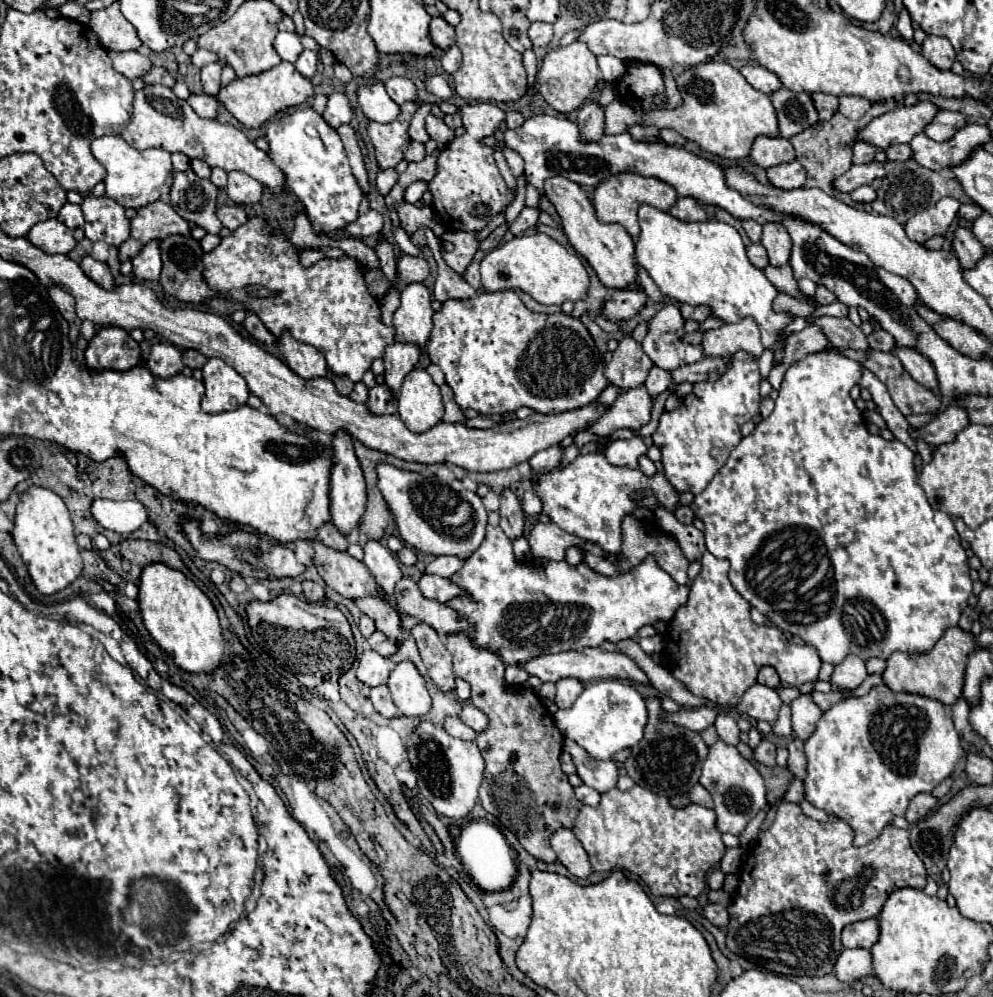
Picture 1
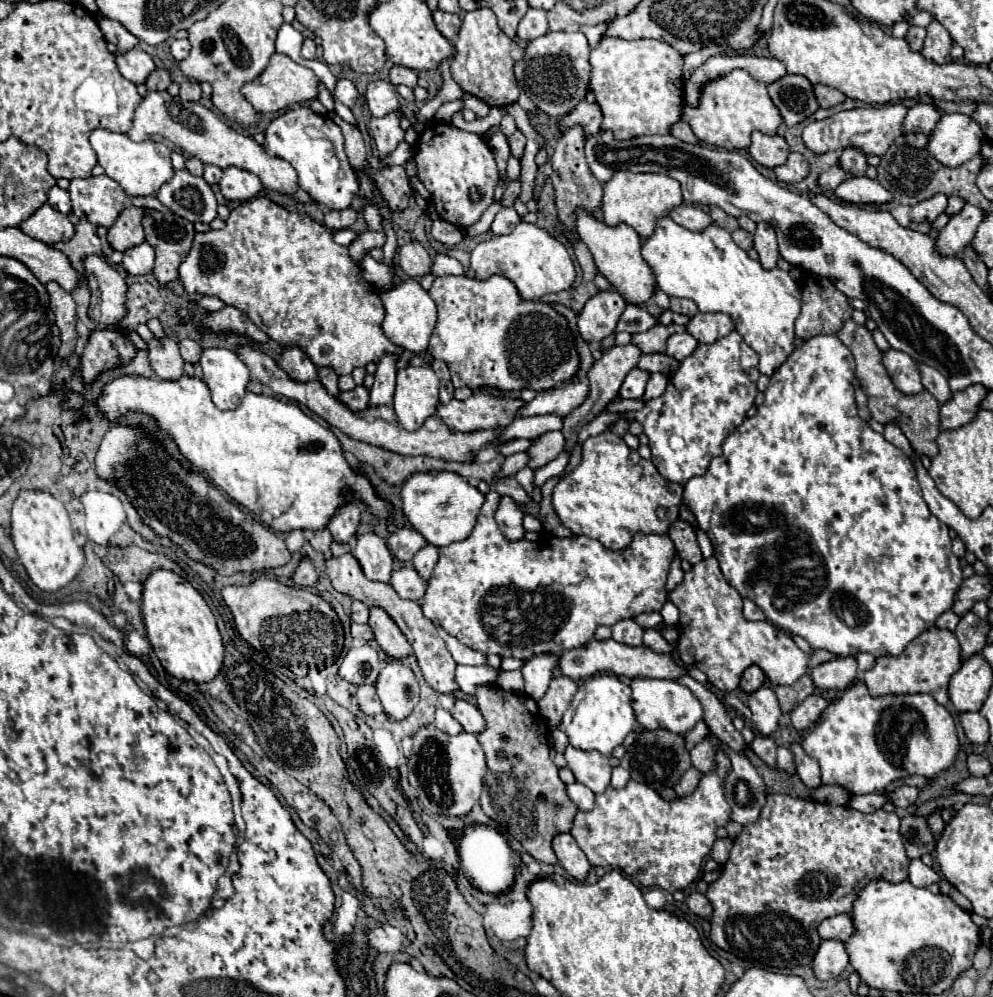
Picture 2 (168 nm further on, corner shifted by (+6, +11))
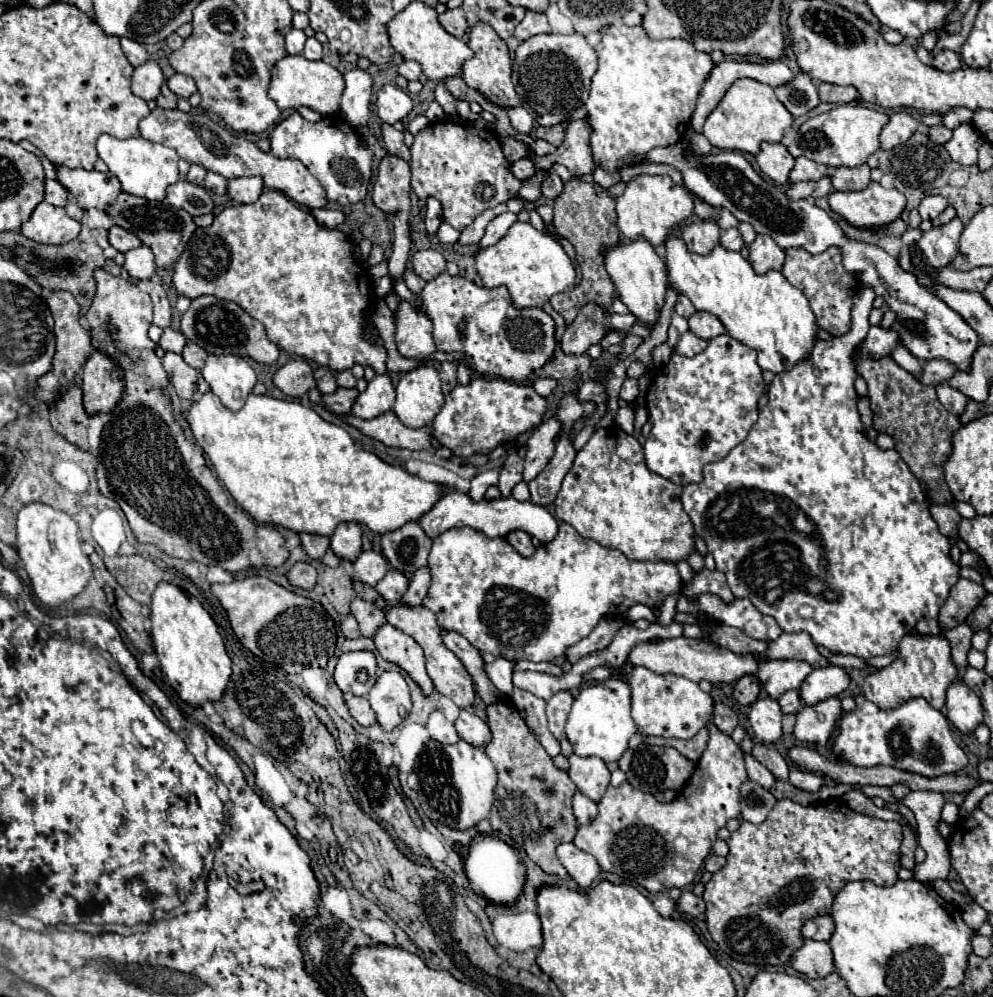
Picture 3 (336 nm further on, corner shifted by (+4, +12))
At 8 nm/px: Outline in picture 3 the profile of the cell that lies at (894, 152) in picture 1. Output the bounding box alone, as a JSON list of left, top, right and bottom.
[928,125,952,145]

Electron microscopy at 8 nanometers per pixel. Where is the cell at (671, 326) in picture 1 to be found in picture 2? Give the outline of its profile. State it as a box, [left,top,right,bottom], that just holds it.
[666,332,698,360]

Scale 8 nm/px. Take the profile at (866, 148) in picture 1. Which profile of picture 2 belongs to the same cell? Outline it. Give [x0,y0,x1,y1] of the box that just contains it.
[838,148,868,176]

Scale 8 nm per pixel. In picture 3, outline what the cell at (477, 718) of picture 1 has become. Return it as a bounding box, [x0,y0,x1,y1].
[456,709,492,747]

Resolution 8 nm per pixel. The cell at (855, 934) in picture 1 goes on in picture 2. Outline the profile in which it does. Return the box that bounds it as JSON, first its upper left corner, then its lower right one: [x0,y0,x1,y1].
[820,914,854,942]

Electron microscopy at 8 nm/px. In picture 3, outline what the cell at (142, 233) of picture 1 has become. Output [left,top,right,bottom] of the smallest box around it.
[110,225,142,253]

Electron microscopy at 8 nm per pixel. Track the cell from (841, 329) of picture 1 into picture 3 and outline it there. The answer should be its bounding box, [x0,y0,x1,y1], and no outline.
[856,357,962,503]

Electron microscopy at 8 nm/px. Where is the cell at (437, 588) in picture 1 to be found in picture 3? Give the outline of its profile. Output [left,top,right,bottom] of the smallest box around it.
[376,569,408,603]

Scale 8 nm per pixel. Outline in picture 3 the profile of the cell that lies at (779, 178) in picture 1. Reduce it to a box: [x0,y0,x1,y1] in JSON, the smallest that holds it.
[790,157,826,183]

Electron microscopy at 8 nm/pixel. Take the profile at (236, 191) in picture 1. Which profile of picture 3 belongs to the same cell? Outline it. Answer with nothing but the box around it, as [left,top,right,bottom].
[228,177,264,203]

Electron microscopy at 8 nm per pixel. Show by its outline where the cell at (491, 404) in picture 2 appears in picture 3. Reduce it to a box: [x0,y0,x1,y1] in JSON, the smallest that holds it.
[432,377,546,457]

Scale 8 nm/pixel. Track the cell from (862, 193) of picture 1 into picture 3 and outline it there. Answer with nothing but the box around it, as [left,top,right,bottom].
[828,181,906,229]

